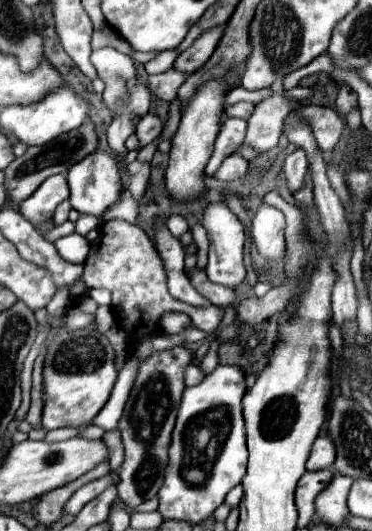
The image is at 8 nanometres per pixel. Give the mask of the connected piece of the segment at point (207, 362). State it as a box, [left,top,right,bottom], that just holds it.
[199,341,219,375]

